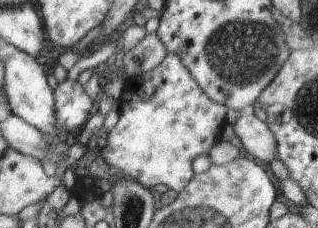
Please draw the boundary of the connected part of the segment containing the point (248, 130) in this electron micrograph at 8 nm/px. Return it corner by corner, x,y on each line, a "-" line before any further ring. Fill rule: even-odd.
246,110
233,125
234,135
239,137
245,152
259,162
267,163
276,157
276,137
268,125
252,110

